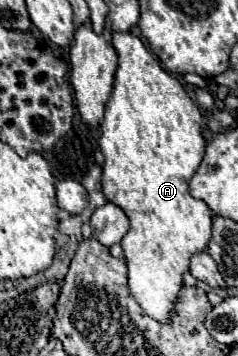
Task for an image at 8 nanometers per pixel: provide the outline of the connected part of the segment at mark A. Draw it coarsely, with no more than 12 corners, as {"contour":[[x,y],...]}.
{"contour":[[116,33],[100,123],[106,199],[130,219],[130,295],[172,323],[212,211],[188,195],[202,113]]}

